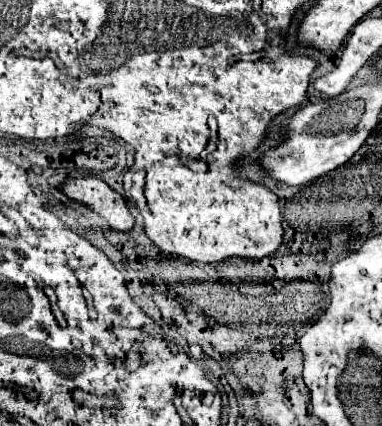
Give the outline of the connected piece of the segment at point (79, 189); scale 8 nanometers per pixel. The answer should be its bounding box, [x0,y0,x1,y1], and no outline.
[64,177,134,231]

